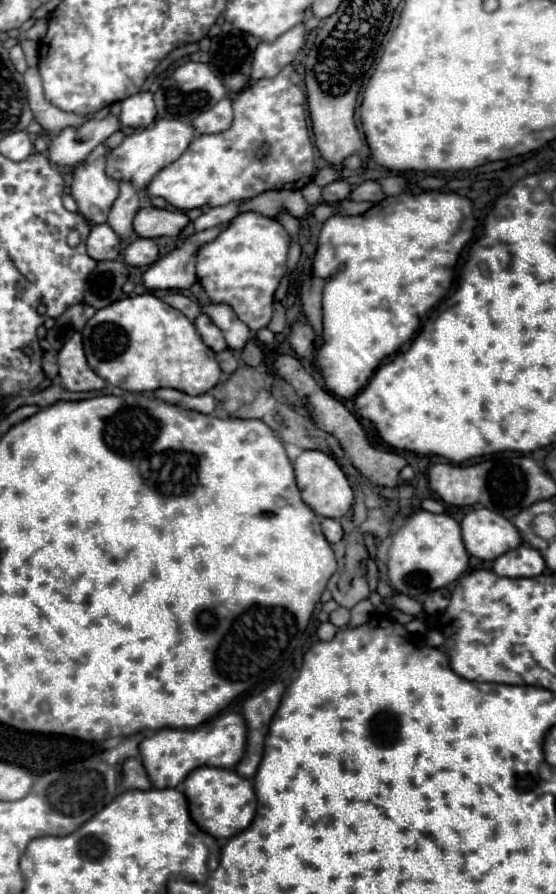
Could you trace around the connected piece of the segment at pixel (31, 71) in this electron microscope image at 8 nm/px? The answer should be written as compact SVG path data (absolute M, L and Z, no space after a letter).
M28 68L24 80L28 86L28 102L30 102L30 110L34 112L34 120L42 126L44 132L48 132L50 138L54 138L68 126L76 126L76 122L82 120L78 114L58 110L56 106L50 106L50 102L46 102L42 94L42 80L38 68Z

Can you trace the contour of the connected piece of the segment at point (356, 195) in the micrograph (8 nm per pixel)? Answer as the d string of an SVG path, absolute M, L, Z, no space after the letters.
M366 180L360 186L356 186L350 194L350 200L354 202L362 202L362 200L372 200L372 202L380 202L384 198L382 188L376 180Z

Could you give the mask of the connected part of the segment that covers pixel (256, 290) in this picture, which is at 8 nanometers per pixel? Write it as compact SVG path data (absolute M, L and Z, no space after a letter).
M240 212L232 218L232 222L206 246L198 248L196 254L196 276L204 292L208 294L212 304L228 304L238 318L252 330L258 332L264 328L272 318L272 304L274 304L274 292L286 274L286 256L288 256L290 236L284 230L284 226L276 218L266 218L258 212Z

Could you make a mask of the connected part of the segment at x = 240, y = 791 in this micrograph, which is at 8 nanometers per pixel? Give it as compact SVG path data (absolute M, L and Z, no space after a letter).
M202 766L188 774L184 782L184 794L190 806L190 818L202 830L214 838L230 838L246 830L256 814L256 796L250 780L240 778L234 770Z

